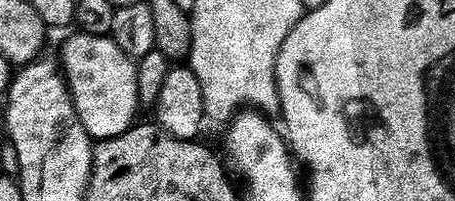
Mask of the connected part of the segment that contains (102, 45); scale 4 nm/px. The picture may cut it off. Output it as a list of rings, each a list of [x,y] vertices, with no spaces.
[[[79,30],[73,33],[73,36],[61,46],[60,56],[58,55],[62,75],[68,81],[68,93],[72,95],[72,105],[86,134],[91,136],[93,141],[114,138],[132,127],[137,119],[136,108],[141,107],[136,60],[128,56],[126,50],[122,50],[122,46],[118,46],[118,42],[112,40],[111,35],[86,34]]]

